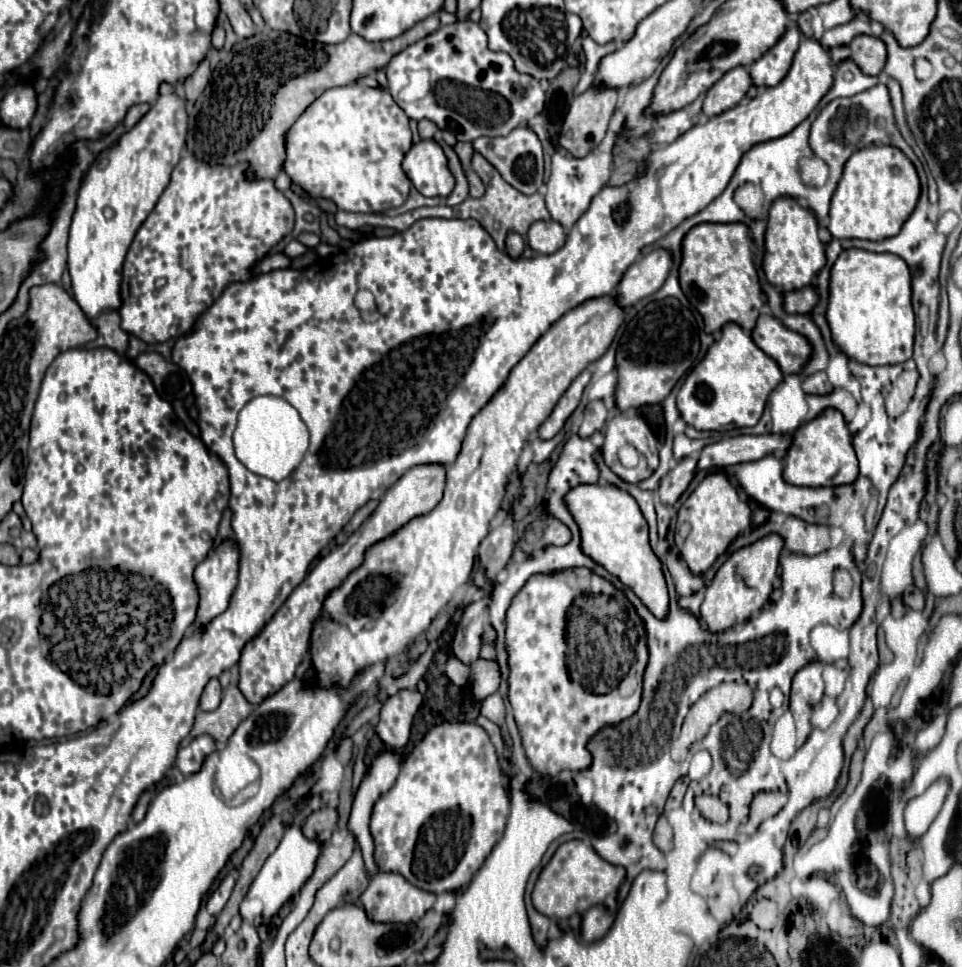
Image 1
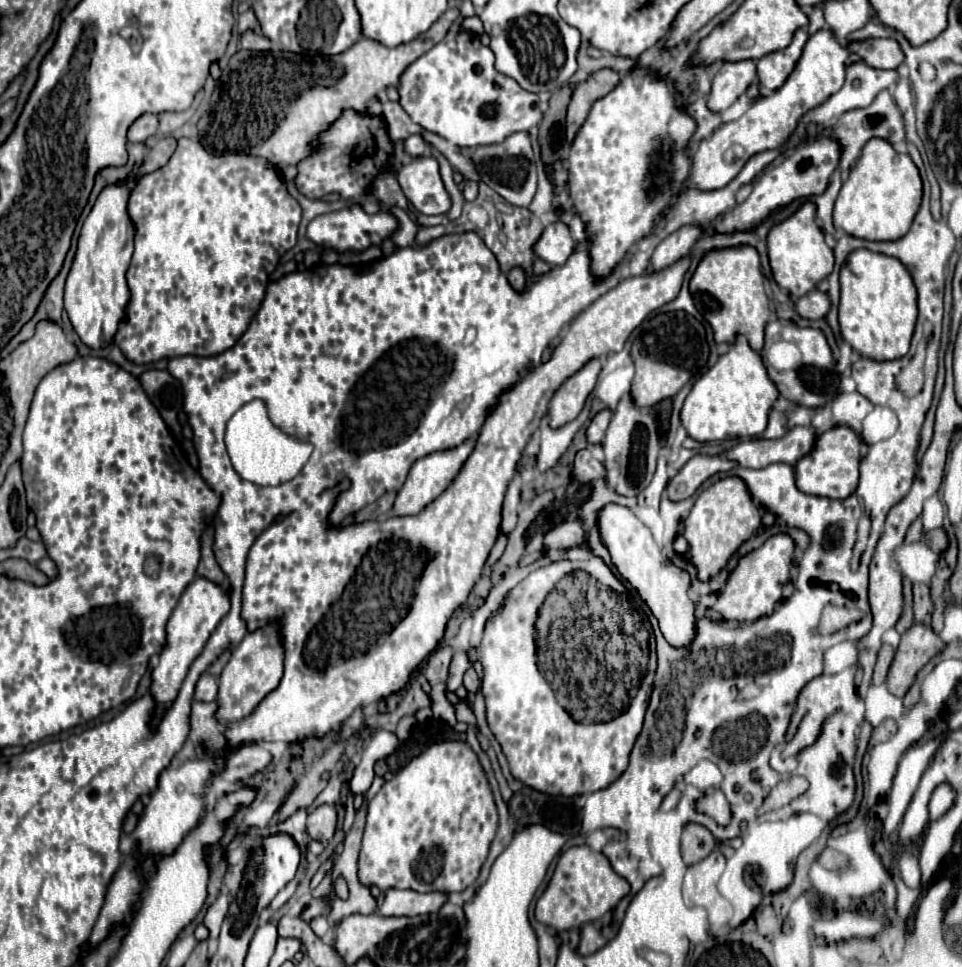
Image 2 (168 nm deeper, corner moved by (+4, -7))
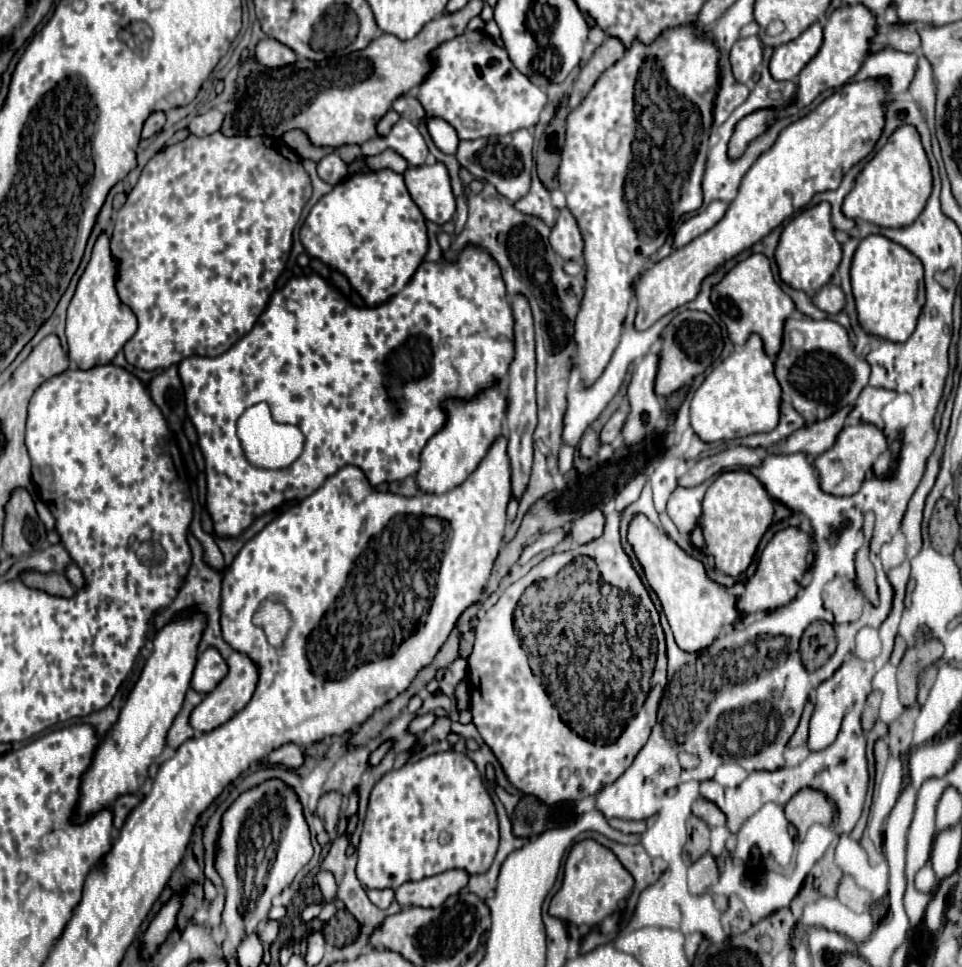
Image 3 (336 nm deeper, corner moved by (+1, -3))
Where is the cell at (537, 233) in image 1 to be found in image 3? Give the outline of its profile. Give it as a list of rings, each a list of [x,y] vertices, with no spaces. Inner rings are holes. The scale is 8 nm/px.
[[[561,209],[559,213],[559,219],[555,223],[555,227],[551,229],[551,247],[553,251],[563,257],[565,261],[567,259],[581,259],[583,255],[583,239],[581,239],[581,231],[577,227],[577,221],[575,217],[571,215],[569,209]]]

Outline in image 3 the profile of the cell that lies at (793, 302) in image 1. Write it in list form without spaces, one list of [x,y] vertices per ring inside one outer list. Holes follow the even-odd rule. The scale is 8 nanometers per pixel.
[[[827,283],[825,287],[821,287],[817,291],[813,301],[821,311],[825,311],[829,315],[837,315],[845,307],[845,293],[843,293],[843,289],[839,285]]]

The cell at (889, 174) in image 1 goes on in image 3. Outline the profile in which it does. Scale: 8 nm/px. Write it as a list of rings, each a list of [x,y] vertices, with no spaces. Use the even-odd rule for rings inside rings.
[[[903,125],[889,137],[889,143],[879,149],[877,155],[859,173],[851,193],[843,201],[843,213],[849,219],[869,221],[881,227],[907,227],[925,209],[931,189],[931,163],[921,145],[919,131],[913,125]]]

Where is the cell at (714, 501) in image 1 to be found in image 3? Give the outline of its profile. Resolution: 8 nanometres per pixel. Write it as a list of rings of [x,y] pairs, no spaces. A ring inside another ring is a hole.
[[[745,469],[721,473],[705,493],[701,517],[707,553],[715,557],[717,569],[733,577],[741,575],[753,561],[761,537],[773,523],[773,515],[775,515],[773,499],[753,473]]]

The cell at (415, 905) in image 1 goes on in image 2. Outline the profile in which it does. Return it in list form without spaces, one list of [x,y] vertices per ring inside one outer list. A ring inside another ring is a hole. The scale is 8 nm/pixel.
[[[386,889],[378,895],[378,913],[384,917],[418,917],[434,913],[446,901],[444,893],[418,893],[410,889]]]

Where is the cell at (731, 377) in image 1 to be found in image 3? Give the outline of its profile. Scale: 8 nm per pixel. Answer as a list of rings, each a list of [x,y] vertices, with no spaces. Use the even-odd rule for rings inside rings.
[[[751,335],[749,341],[717,365],[695,391],[691,401],[691,427],[703,443],[767,433],[779,423],[779,403],[781,387],[775,379],[773,359],[765,355],[761,337]]]

